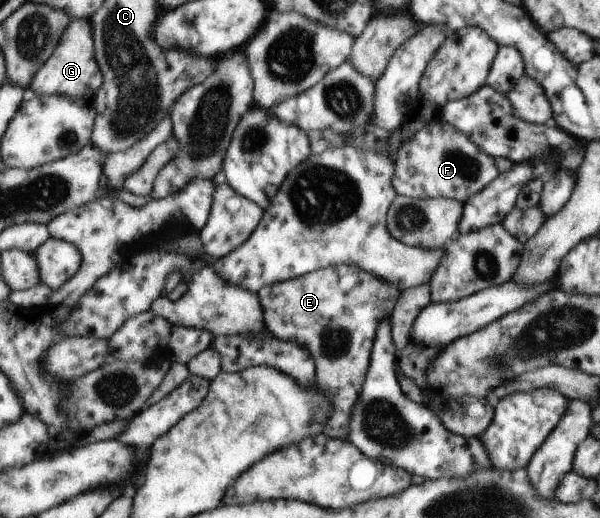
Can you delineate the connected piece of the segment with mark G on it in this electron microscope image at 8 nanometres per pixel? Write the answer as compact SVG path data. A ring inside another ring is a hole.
M72 20L64 31L52 59L36 73L32 89L36 95L65 95L72 98L91 98L104 84L104 73L96 58L96 41L90 20Z

